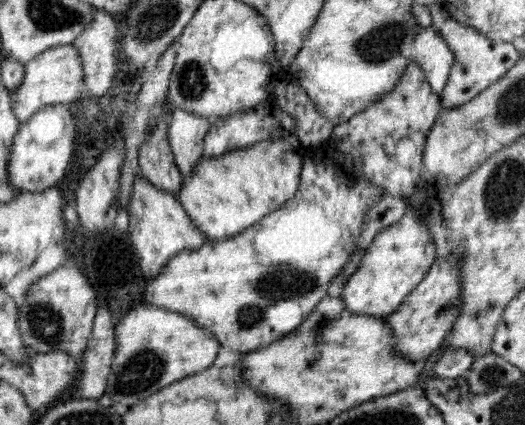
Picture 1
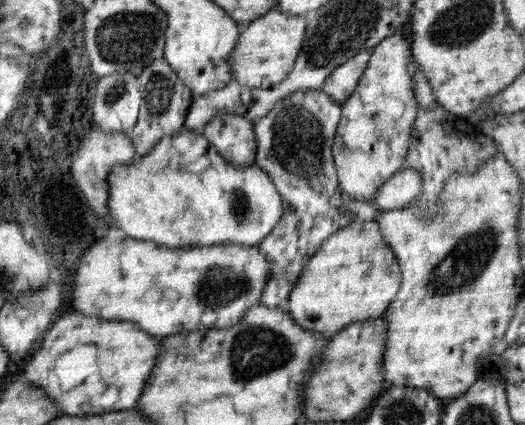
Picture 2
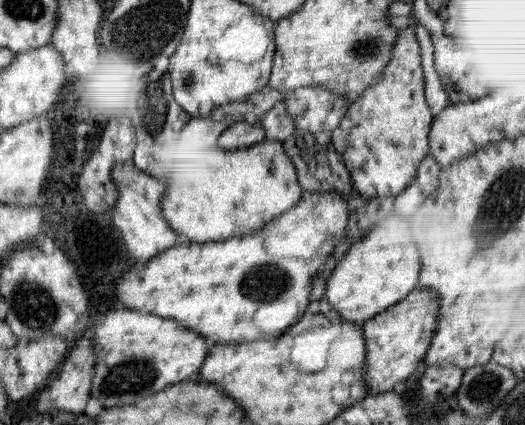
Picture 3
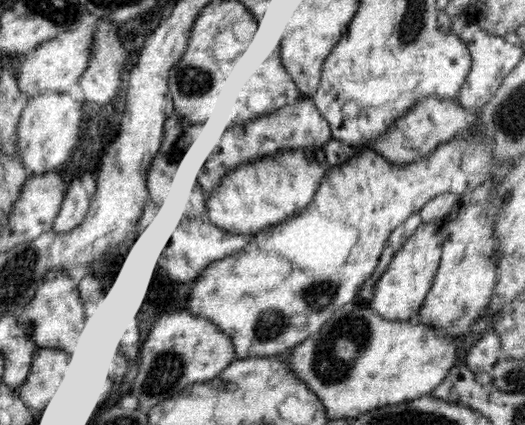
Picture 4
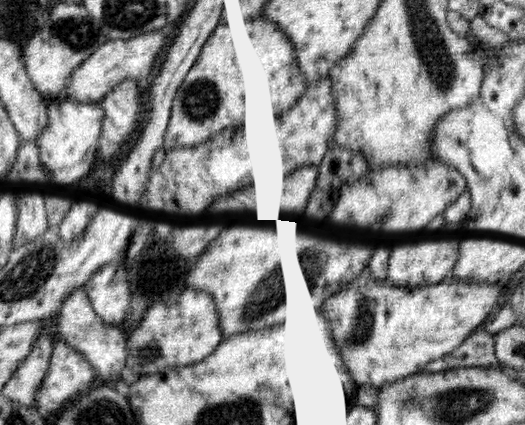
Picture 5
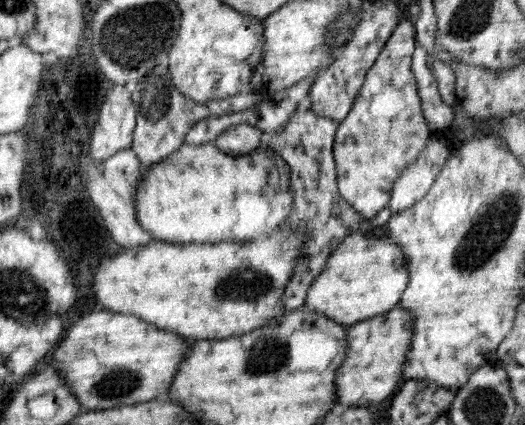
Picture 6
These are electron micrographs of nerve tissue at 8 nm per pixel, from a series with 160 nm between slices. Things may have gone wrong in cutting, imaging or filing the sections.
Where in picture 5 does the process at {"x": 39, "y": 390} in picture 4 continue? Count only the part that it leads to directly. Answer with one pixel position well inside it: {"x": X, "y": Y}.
{"x": 68, "y": 377}

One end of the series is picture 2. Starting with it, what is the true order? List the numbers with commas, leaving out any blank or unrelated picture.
2, 6, 3, 1, 4, 5

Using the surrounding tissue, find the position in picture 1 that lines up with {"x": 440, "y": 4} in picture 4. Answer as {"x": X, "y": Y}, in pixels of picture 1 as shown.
{"x": 431, "y": 0}

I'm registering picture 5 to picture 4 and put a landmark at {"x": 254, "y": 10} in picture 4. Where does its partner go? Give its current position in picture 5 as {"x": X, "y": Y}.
{"x": 271, "y": 20}

